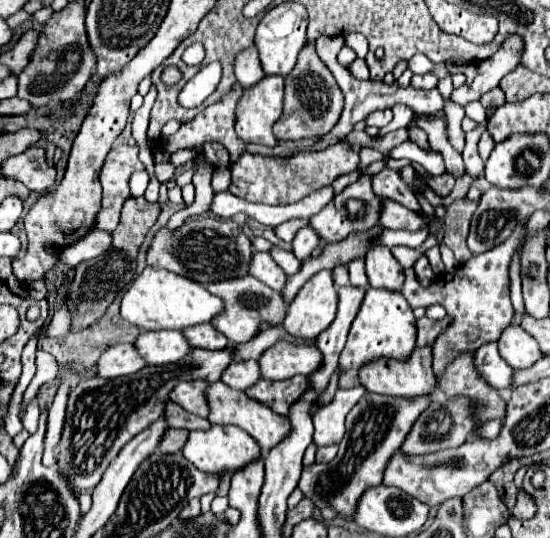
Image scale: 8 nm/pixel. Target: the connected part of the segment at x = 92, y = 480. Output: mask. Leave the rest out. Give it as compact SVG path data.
M195 348L189 358L169 366L147 366L145 370L125 376L125 378L89 378L79 382L71 388L69 404L67 404L67 418L65 430L59 442L57 452L57 468L79 488L79 490L93 490L99 482L103 472L107 470L109 462L119 454L119 450L149 422L155 422L169 400L169 392L183 380L207 380L217 382L221 372L231 364L231 350L201 350Z

